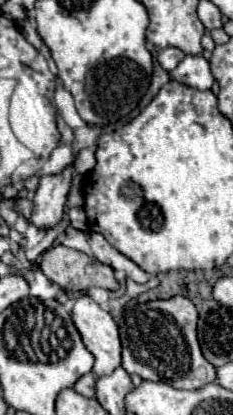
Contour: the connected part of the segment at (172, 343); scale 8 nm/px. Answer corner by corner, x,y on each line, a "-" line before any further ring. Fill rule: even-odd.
176,295
168,301
148,301
124,311
120,321
122,339
122,367
146,381
166,383
176,389
202,389
216,381
216,369
200,351
196,333
198,313
188,297

